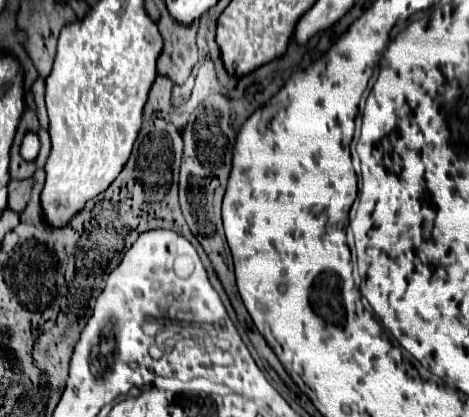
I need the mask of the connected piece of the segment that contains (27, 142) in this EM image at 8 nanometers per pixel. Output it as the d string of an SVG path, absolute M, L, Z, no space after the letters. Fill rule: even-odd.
M27 133L23 137L23 143L21 143L21 157L25 161L35 161L39 153L39 139L37 139L37 133Z

